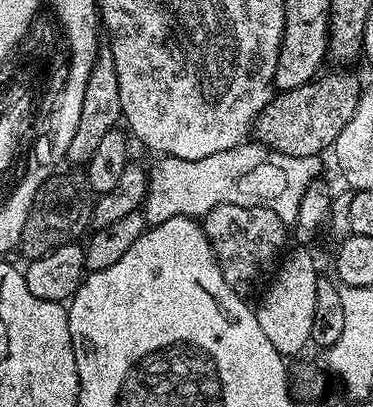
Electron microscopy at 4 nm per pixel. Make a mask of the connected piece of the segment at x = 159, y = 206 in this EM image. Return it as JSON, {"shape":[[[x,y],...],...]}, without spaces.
{"shape":[[[245,141],[234,149],[226,149],[218,153],[210,153],[210,157],[198,157],[198,161],[186,161],[185,159],[159,160],[160,164],[150,171],[150,190],[148,198],[142,208],[144,222],[155,225],[162,221],[170,221],[170,217],[186,215],[189,217],[203,217],[210,209],[214,209],[219,203],[230,205],[242,205],[243,207],[268,207],[285,225],[295,224],[298,217],[298,209],[302,197],[309,187],[317,182],[320,175],[320,162],[317,156],[290,157],[286,153],[278,153],[272,148],[255,141]]]}

